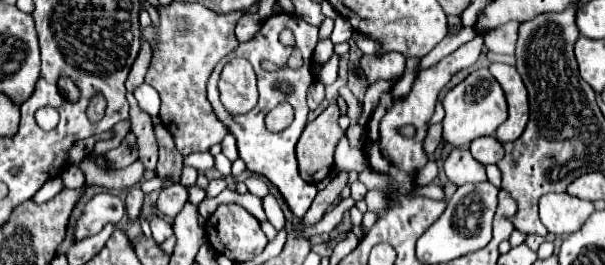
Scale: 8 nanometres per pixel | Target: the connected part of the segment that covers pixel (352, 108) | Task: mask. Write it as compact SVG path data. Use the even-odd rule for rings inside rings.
M341 87L339 95L347 101L347 107L349 107L347 115L349 115L351 123L357 123L357 121L363 117L363 103L361 103L361 101L359 101L351 91L349 91L349 87Z

